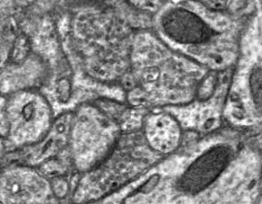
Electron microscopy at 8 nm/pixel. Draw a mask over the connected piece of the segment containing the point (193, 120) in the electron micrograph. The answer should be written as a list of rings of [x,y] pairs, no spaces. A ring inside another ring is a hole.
[[[234,68],[217,72],[213,94],[206,100],[194,99],[185,105],[153,107],[151,112],[165,112],[174,117],[181,129],[197,131],[201,136],[218,131],[225,125],[222,112],[233,79]]]

